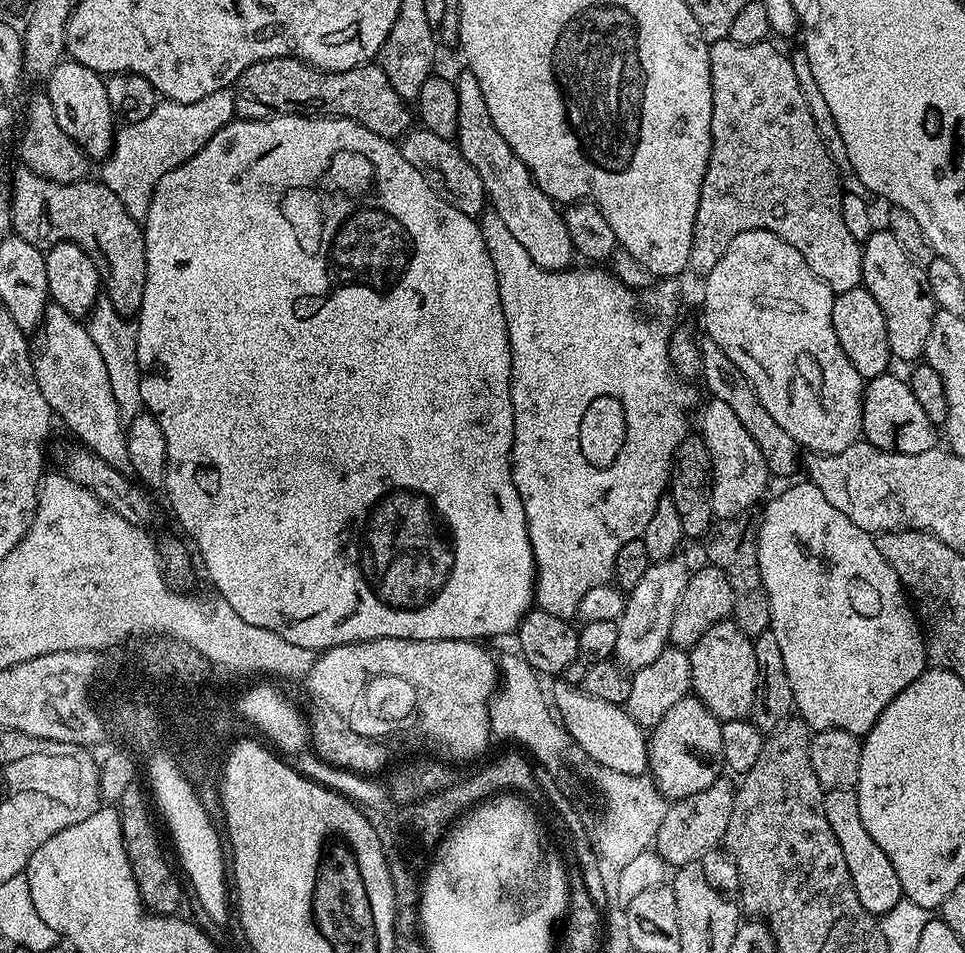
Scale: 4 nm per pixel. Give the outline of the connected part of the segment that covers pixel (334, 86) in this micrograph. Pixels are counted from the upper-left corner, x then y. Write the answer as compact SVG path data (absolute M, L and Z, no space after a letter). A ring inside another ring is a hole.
M293 56L254 62L254 66L236 79L234 106L236 116L242 120L273 120L275 116L353 120L366 126L366 130L393 142L399 141L414 124L414 112L409 101L403 100L398 90L390 86L390 78L386 78L376 62L359 64L341 72L326 72Z

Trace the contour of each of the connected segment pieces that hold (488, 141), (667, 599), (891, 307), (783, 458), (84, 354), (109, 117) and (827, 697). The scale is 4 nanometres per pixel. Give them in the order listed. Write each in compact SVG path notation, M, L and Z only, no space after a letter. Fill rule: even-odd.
M467 70L461 72L461 76L454 80L458 90L458 130L455 141L460 145L466 162L478 170L478 178L482 178L484 183L491 211L502 218L502 222L506 222L506 230L510 230L510 234L522 242L526 254L530 254L538 266L548 272L565 271L573 263L574 253L561 209L556 201L536 185L522 158L510 150L510 142L498 134L494 118L490 118L490 110L486 110L486 98L482 98L482 86L478 86L478 78L474 78L474 74Z
M680 558L658 560L649 563L646 574L642 574L638 586L627 593L624 609L619 620L618 644L616 646L615 663L629 673L635 673L644 666L649 666L664 649L669 647L668 635L670 622L674 622L674 614L678 610L678 602L688 585L690 568Z
M873 230L870 238L863 241L862 247L862 286L872 295L874 302L878 302L886 318L892 355L897 361L919 361L926 350L926 338L930 338L930 326L934 326L938 311L930 294L928 273L913 262L910 254L902 250L898 238L887 230Z
M707 338L701 339L700 349L702 350L702 384L708 387L707 395L718 402L726 402L726 406L734 410L734 414L742 421L742 426L746 426L746 434L754 438L754 446L762 450L762 458L773 477L790 475L802 455L796 440L790 438L790 434L786 434L786 430L782 430L782 426L778 426L774 418L770 418L766 406L758 402L758 394L754 394L754 386L750 386L746 374L742 374L742 370L738 370L738 366L734 366L734 362L726 358L726 350L722 350L718 342Z
M49 303L36 338L32 365L38 378L38 390L42 390L42 398L46 398L59 423L61 420L80 439L77 441L95 456L110 466L127 469L126 420L120 414L114 390L110 390L106 362L102 362L102 354L98 354L98 346L94 346L94 338L90 338L87 327L77 317L66 314L62 306Z
M65 58L46 78L46 84L46 95L54 106L54 118L58 118L58 126L62 126L62 130L74 138L89 161L107 160L112 155L118 124L110 110L110 98L106 98L105 77L82 66L77 60Z
M811 482L803 483L778 493L772 501L769 499L763 505L764 513L761 514L760 524L758 520L756 528L758 570L762 574L762 586L766 586L766 598L770 602L770 631L774 634L775 640L778 641L778 647L782 650L782 663L786 665L786 678L790 678L790 690L799 719L815 729L816 732L837 728L863 738L874 726L874 722L878 722L882 710L886 710L886 706L890 706L890 702L894 702L894 698L898 694L902 694L902 690L906 690L906 686L910 686L910 682L914 682L914 678L918 678L926 671L924 633L909 597L900 585L898 574L894 574L890 562L886 562L886 558L882 558L882 554L878 554L878 546L873 533L854 526L854 522L850 522L850 518L846 518L846 514L842 514L842 510L837 510L823 496L822 490L818 490L818 486L814 486Z

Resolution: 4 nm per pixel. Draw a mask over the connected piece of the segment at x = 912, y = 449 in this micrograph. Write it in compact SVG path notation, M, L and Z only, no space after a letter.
M885 374L867 381L864 386L864 413L862 414L862 436L875 448L883 452L898 454L922 454L937 447L938 425L930 422L930 417L922 411L922 406L914 398L914 390L907 379Z

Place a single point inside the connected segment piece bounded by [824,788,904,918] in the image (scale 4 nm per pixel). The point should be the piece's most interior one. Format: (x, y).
(878, 889)

